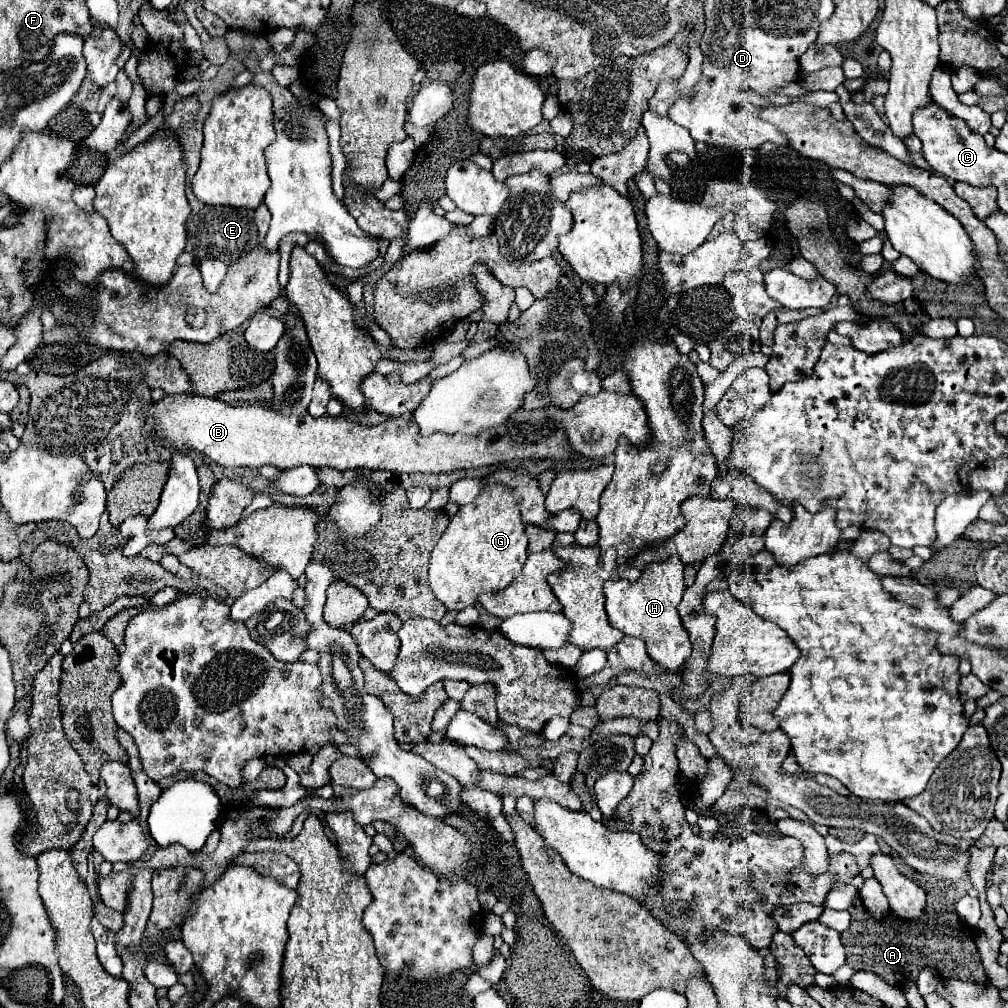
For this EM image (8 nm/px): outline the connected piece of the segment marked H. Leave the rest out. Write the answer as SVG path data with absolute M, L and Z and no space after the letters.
M672 555L666 561L650 563L636 583L618 579L618 581L606 581L604 585L606 613L610 623L626 635L642 637L648 655L666 671L678 671L692 653L688 633L682 627L678 615L678 603L684 593L682 571L684 563L680 561L678 555Z

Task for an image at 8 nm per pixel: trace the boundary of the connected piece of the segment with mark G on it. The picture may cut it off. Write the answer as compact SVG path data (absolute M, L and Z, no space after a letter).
M504 485L486 487L472 503L462 505L460 511L450 519L448 529L438 539L432 557L430 557L430 589L444 603L446 611L462 611L466 607L474 607L478 603L480 593L494 593L498 589L508 587L522 571L528 557L528 537L524 533L524 525L520 521L520 509L516 495Z

